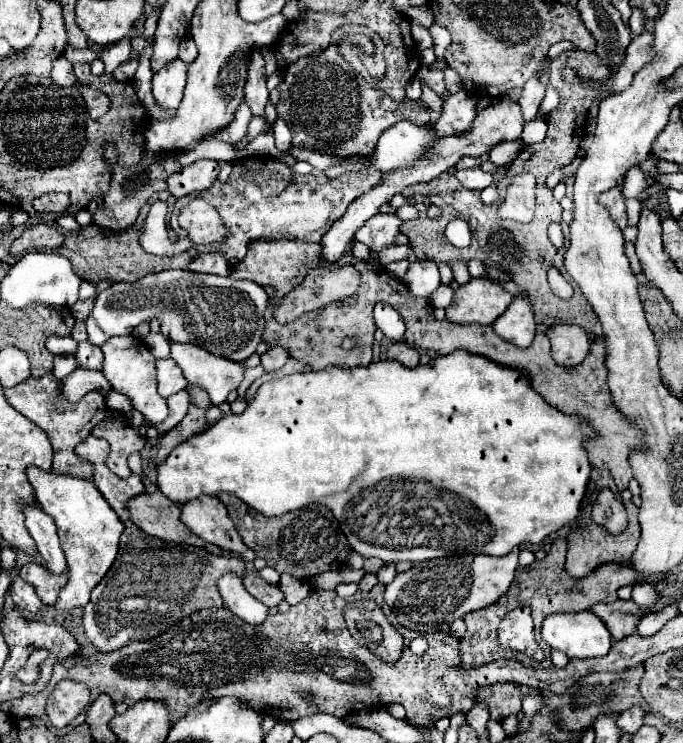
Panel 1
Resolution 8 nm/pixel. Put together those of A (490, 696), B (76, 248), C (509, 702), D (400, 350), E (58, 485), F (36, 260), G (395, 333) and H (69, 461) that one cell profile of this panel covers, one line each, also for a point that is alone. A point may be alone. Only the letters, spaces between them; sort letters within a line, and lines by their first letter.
A C
B
D
E
F
G
H

